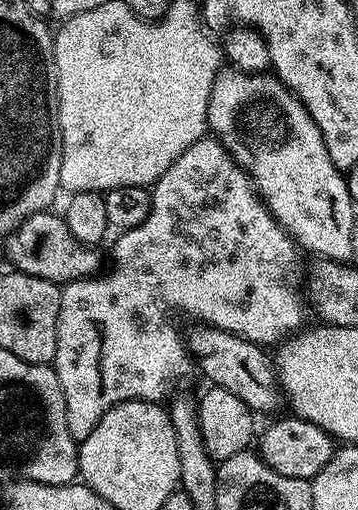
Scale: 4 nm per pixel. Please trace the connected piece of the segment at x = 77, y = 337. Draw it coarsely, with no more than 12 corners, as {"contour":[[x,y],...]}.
{"contour":[[212,136],[150,190],[124,286],[60,291],[78,440],[194,370],[170,308],[263,348],[300,254]]}

